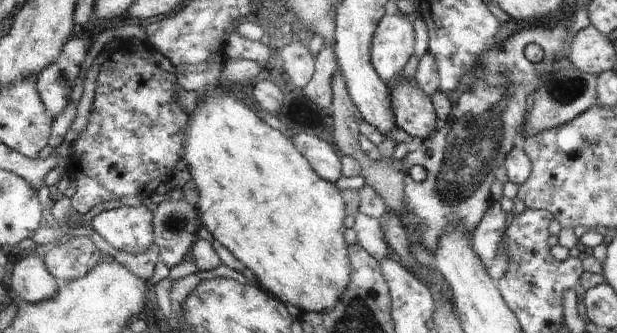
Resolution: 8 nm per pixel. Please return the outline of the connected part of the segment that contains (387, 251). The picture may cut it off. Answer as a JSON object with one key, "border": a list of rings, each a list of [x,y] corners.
{"border":[[[362,211],[353,214],[355,224],[353,225],[356,234],[358,234],[358,242],[362,245],[374,258],[380,262],[384,258],[397,258],[392,246],[385,238],[385,231],[382,230],[379,219],[372,218]]]}

